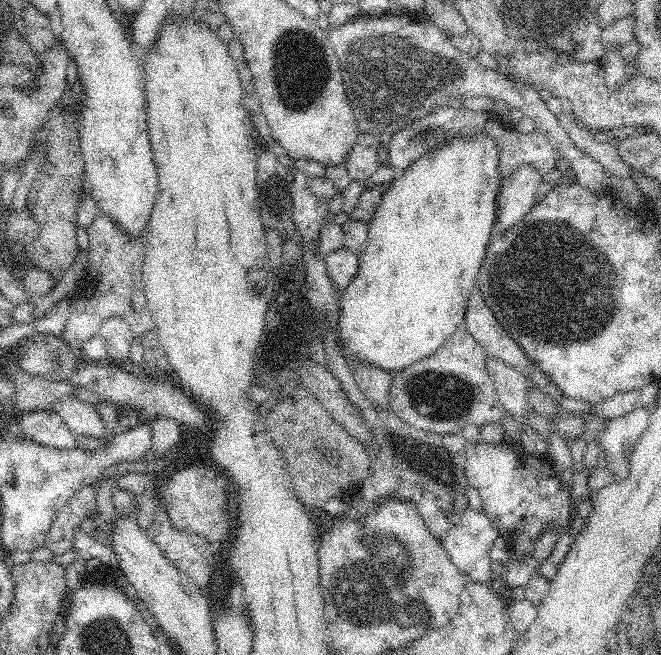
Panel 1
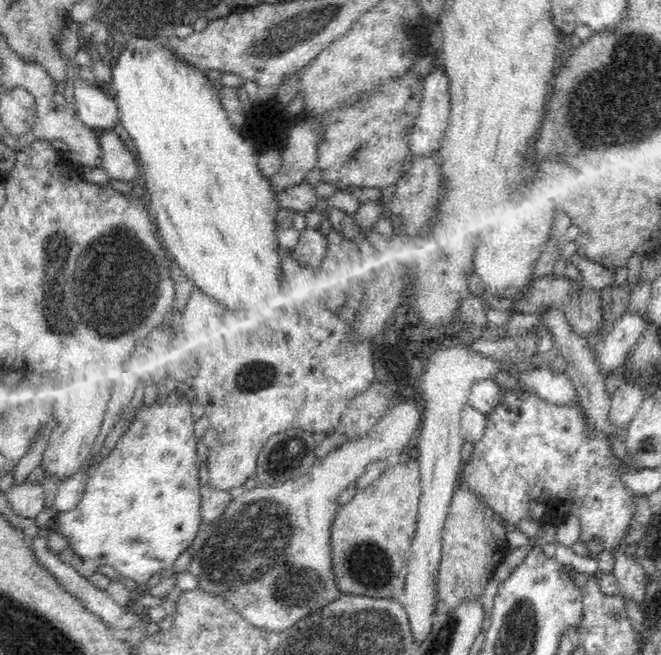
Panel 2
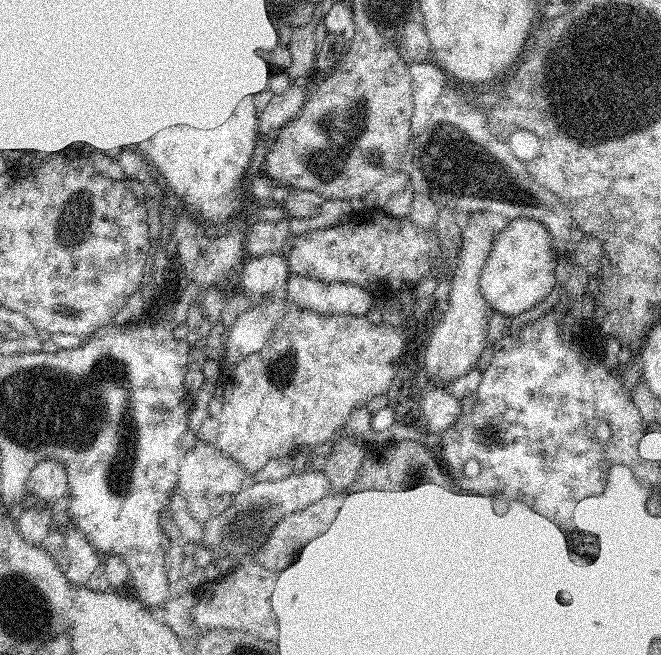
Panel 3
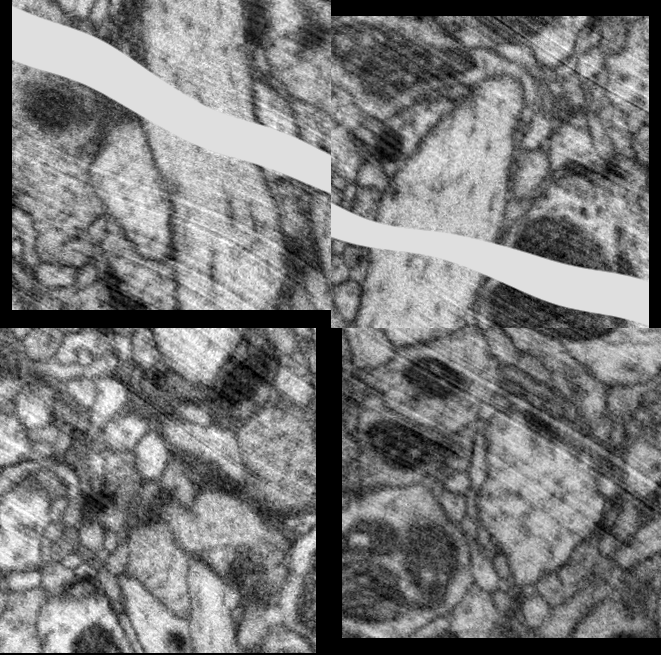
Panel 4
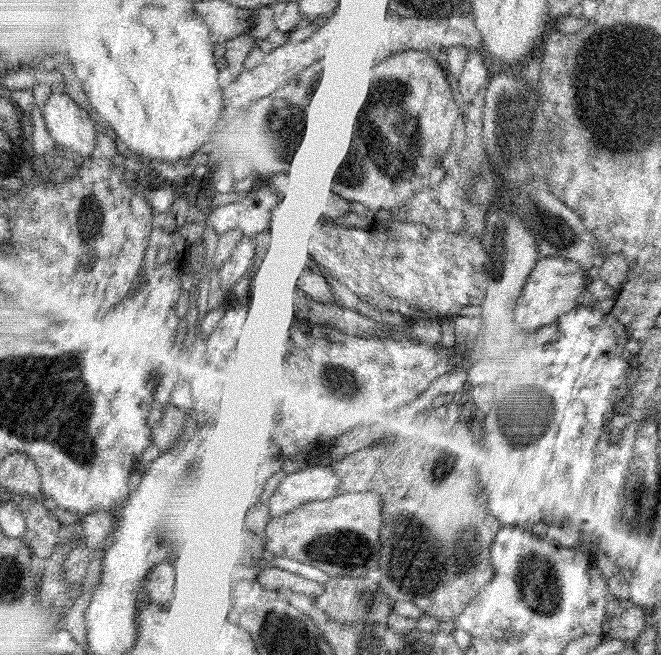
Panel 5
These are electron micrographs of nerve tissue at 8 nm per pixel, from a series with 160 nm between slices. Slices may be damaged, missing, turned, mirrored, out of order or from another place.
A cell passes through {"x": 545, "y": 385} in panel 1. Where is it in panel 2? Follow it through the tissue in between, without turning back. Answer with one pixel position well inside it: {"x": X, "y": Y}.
{"x": 78, "y": 414}

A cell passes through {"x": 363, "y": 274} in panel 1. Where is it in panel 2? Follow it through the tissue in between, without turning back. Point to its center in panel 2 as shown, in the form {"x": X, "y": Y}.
{"x": 213, "y": 214}

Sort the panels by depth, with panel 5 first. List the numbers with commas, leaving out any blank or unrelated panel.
5, 3, 2, 4, 1

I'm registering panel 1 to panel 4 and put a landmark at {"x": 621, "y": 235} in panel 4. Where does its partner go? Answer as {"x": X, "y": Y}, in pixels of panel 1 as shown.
{"x": 625, "y": 242}

